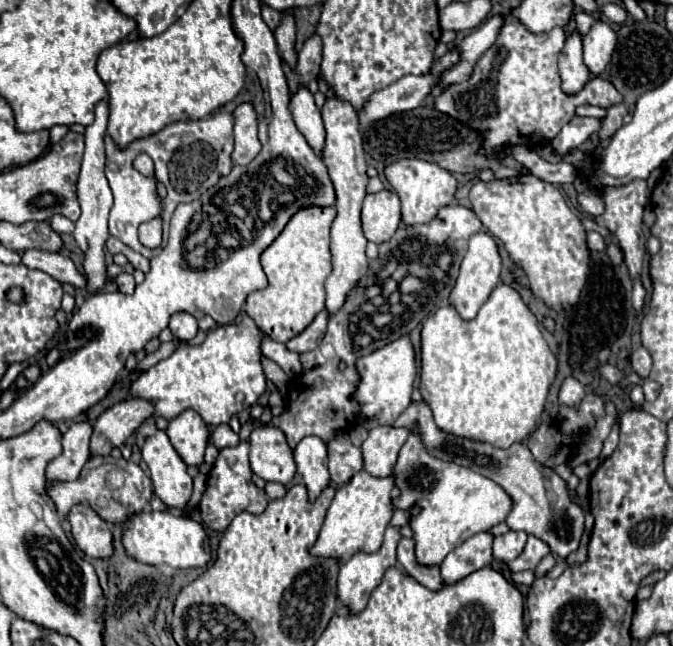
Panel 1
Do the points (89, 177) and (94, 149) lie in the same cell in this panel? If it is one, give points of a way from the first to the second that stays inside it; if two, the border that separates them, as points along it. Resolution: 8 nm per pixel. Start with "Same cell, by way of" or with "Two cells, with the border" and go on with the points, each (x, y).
Same cell, by way of (87, 175)

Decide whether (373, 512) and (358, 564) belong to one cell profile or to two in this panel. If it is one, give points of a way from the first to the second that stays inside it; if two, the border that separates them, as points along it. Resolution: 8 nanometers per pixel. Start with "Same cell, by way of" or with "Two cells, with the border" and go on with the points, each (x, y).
Two cells, with the border (340, 564), (345, 564), (353, 555), (360, 552), (376, 553), (383, 544), (384, 534), (391, 522), (394, 510)

